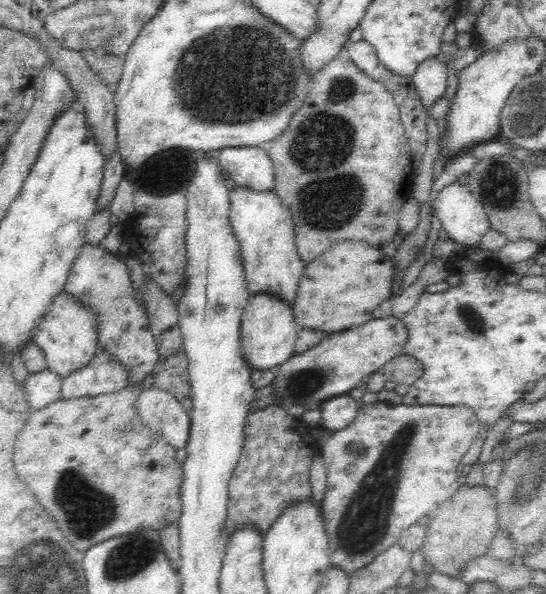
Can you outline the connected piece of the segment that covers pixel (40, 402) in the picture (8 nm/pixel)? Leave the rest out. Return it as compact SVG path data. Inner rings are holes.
M47 368L30 374L23 385L31 411L62 399L62 377Z

